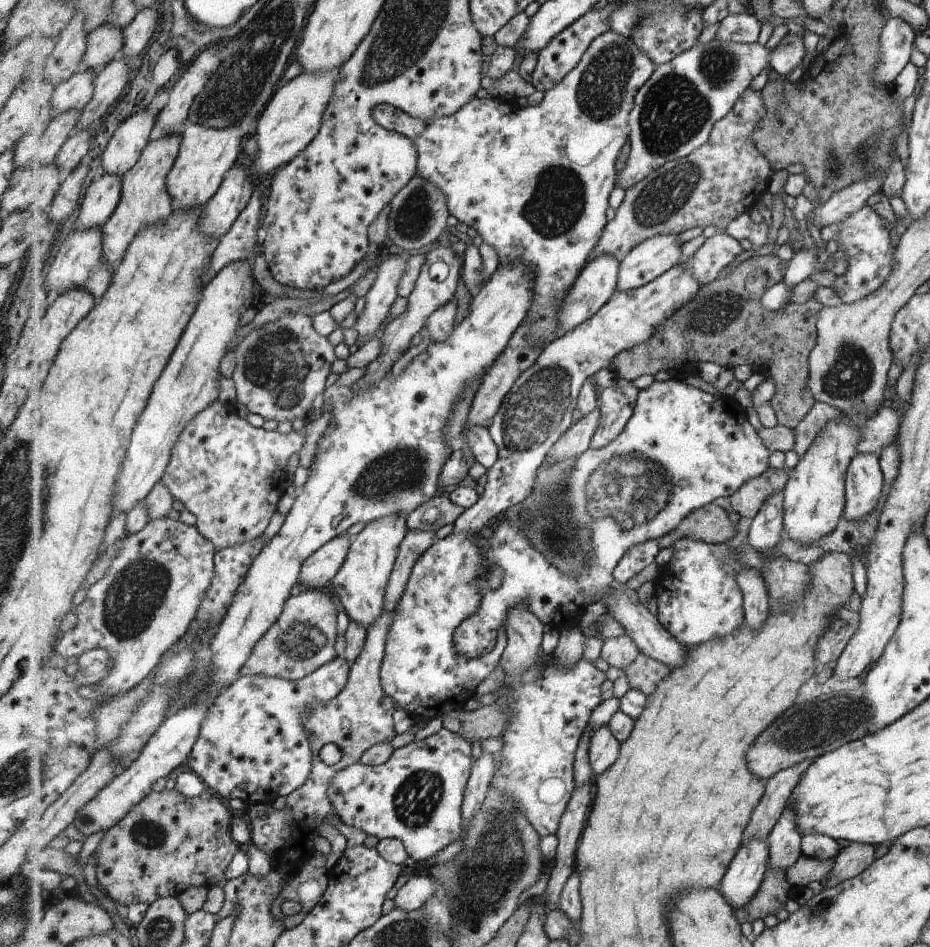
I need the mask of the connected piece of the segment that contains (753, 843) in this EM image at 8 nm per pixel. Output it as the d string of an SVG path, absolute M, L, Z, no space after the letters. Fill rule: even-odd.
M751 839L743 843L720 886L722 895L734 910L747 906L753 900L769 869L769 842Z

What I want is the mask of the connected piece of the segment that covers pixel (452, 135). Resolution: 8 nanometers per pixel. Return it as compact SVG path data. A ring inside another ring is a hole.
M609 29L605 34L593 40L578 65L563 80L560 80L559 84L548 90L537 106L527 105L525 108L519 108L514 101L502 101L499 97L488 96L486 99L477 99L475 97L454 115L432 121L424 121L407 115L406 112L399 110L392 104L383 103L374 108L374 117L381 126L414 139L419 154L418 173L423 178L431 181L432 184L435 183L446 194L450 214L463 224L475 229L482 236L483 241L493 245L497 250L497 254L499 254L500 263L523 261L532 268L536 276L536 283L532 307L527 317L532 322L531 340L538 344L537 347L547 346L559 338L558 330L562 328L562 304L567 299L567 294L569 294L574 282L578 280L578 276L588 264L599 239L602 237L602 232L606 228L608 221L605 214L607 214L607 208L609 208L609 196L611 196L613 188L616 187L615 182L619 178L615 164L619 160L619 154L621 154L623 146L630 142L630 114L634 109L636 94L651 78L656 68L654 60L647 53L644 53L644 50L641 50L631 37Z

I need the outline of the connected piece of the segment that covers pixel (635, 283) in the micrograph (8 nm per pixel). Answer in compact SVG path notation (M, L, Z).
M669 232L638 244L620 262L617 291L645 286L665 274L683 260L681 248L683 242L679 240L678 234Z

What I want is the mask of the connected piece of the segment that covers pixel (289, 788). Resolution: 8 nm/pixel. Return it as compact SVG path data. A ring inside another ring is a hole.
M337 656L313 674L292 681L267 675L247 675L237 678L210 706L203 721L200 737L193 747L188 766L195 771L223 799L240 798L247 806L255 803L270 805L277 796L294 793L311 776L314 752L306 733L305 714L319 703L333 701L343 692L350 680L352 664L345 656Z

